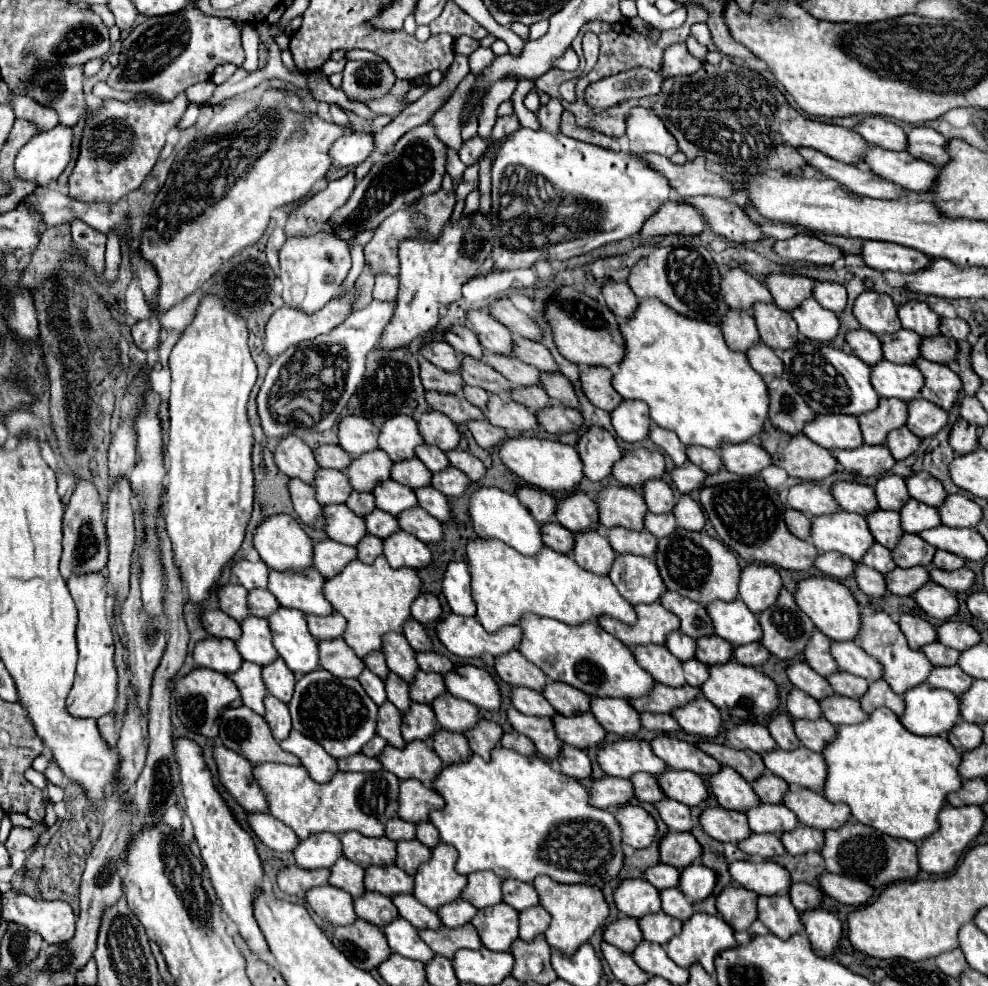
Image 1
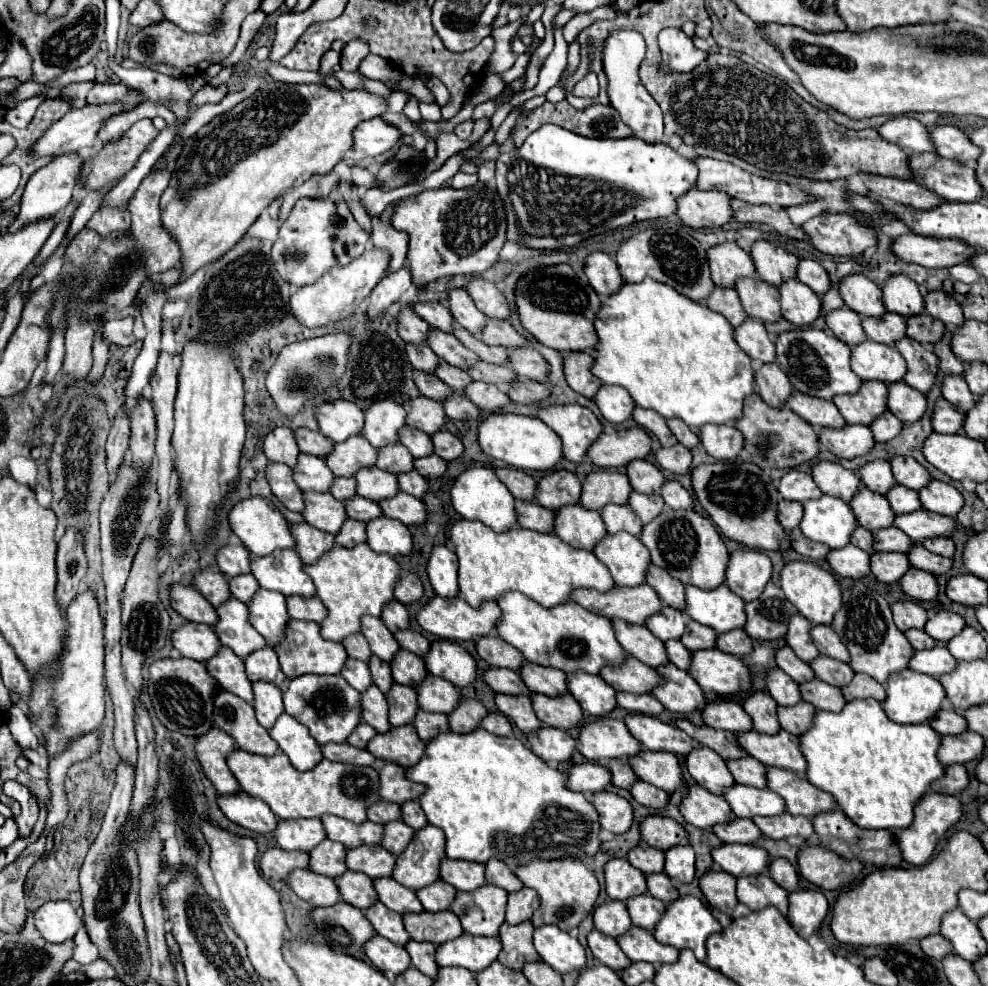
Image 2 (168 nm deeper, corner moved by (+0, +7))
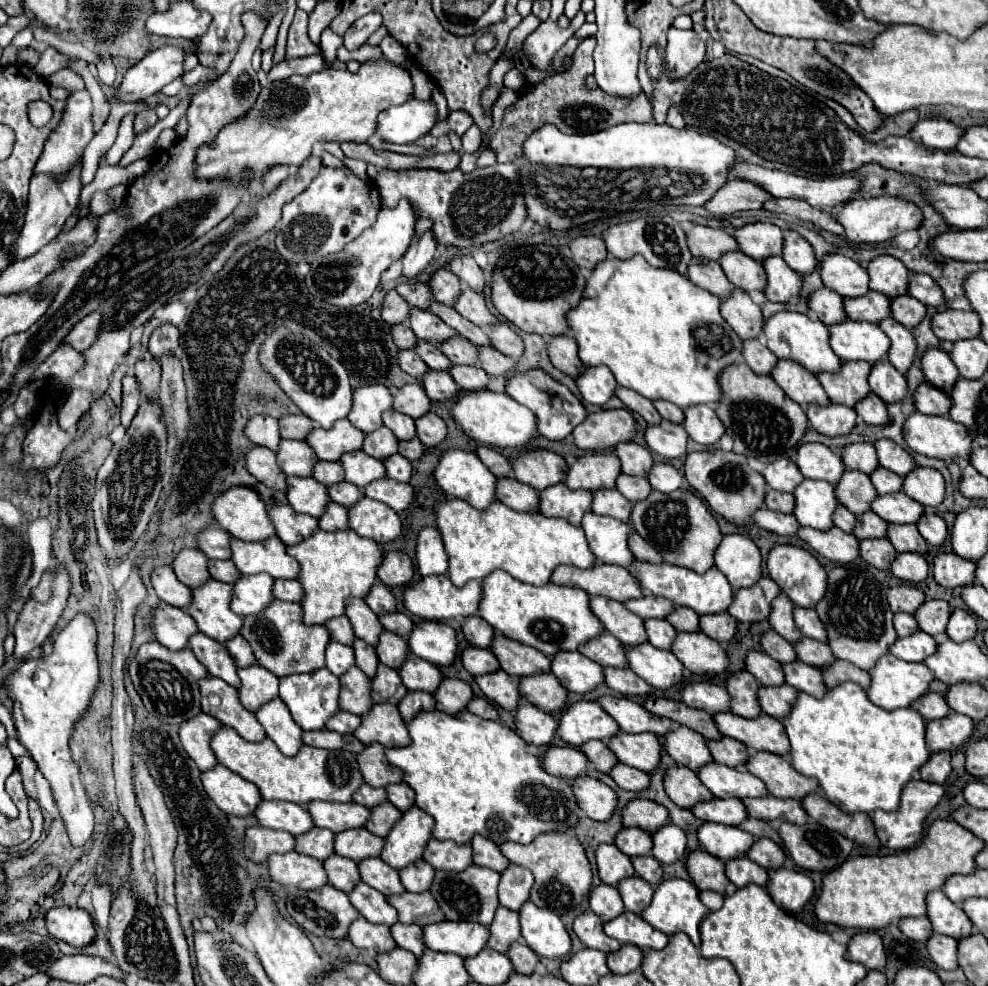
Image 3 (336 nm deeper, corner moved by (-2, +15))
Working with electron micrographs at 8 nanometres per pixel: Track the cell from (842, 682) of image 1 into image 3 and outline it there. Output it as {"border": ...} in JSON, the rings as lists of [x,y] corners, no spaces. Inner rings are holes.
{"border":[[[802,637],[798,643],[794,643],[794,651],[796,651],[800,661],[804,661],[806,665],[818,667],[818,669],[824,669],[826,665],[830,665],[834,661],[830,647],[826,643],[816,641],[816,639]]]}

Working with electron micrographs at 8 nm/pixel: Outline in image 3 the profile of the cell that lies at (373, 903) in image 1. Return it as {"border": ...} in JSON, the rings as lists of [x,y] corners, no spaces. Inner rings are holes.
{"border":[[[330,855],[324,863],[326,875],[328,875],[328,883],[334,885],[336,889],[348,893],[350,889],[354,889],[354,885],[360,881],[358,877],[358,865],[346,857],[340,855]]]}

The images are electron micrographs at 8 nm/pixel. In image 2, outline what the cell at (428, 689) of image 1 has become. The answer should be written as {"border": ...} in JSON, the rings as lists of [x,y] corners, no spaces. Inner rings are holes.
{"border":[[[402,649],[402,651],[398,651],[398,655],[392,661],[392,673],[394,673],[396,683],[416,687],[424,681],[424,677],[428,675],[428,669],[426,669],[426,663],[422,657]]]}

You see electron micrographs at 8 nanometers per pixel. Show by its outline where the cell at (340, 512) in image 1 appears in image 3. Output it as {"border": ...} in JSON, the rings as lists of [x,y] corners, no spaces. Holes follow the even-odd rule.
{"border":[[[286,477],[286,499],[296,513],[320,517],[330,497],[326,487],[312,477]]]}

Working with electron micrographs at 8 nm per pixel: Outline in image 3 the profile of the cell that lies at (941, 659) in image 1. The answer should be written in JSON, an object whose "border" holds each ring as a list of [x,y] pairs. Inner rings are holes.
{"border":[[[896,613],[894,615],[894,629],[896,629],[898,637],[908,637],[910,633],[918,631],[918,625],[912,619],[912,615],[908,615],[908,613]]]}

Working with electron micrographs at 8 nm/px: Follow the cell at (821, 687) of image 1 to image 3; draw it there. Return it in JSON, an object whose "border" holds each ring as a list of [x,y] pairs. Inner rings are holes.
{"border":[[[766,631],[760,639],[760,645],[764,649],[764,653],[768,653],[772,659],[776,659],[778,663],[788,663],[788,661],[794,661],[796,655],[794,655],[794,649],[792,645],[782,639],[776,631]]]}

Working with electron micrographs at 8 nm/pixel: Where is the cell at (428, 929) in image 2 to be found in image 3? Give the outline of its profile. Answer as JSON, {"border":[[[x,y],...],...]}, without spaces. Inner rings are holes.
{"border":[[[428,891],[424,893],[398,893],[398,895],[388,895],[388,903],[398,911],[400,923],[414,923],[414,925],[430,925],[442,921],[442,911],[438,909],[438,903],[434,897],[430,897]]]}

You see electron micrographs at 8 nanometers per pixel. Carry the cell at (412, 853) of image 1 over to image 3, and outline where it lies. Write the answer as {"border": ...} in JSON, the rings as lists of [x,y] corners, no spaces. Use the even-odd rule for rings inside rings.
{"border":[[[384,801],[376,807],[372,807],[370,811],[370,819],[366,821],[366,829],[374,835],[386,837],[386,833],[392,829],[394,821],[398,821],[398,817],[402,815],[402,811],[398,811],[394,805],[390,805],[390,801]]]}

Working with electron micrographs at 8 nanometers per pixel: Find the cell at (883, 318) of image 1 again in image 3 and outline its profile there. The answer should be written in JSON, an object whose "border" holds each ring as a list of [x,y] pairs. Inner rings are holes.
{"border":[[[840,253],[826,255],[818,265],[824,287],[840,293],[842,297],[858,297],[870,291],[868,273],[846,255]]]}

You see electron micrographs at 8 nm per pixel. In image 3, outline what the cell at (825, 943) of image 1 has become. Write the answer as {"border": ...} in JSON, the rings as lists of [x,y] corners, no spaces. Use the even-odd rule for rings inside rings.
{"border":[[[780,867],[780,869],[768,869],[766,891],[778,907],[798,913],[814,895],[814,885],[808,875]]]}

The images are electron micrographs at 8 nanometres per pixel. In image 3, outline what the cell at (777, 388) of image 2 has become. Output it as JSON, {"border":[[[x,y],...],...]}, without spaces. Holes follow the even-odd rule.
{"border":[[[746,339],[742,345],[742,355],[744,361],[758,375],[770,375],[770,367],[774,367],[778,361],[774,353],[770,353],[770,349],[760,339]]]}

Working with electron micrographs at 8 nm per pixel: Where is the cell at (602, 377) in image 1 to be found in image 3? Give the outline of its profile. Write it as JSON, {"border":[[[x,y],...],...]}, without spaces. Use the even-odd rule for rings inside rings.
{"border":[[[556,335],[546,341],[548,357],[556,369],[570,377],[578,377],[578,373],[584,369],[582,361],[578,361],[578,345],[574,345],[574,339],[568,335]]]}

